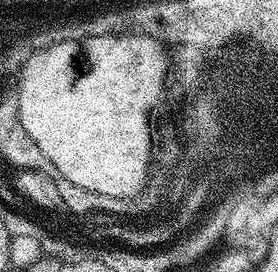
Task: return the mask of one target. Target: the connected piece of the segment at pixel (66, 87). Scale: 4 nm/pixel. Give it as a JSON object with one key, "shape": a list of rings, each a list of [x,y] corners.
{"shape":[[[96,38],[96,42],[88,39],[78,39],[77,42],[64,42],[46,47],[45,50],[32,55],[29,62],[23,67],[21,77],[21,120],[22,126],[42,148],[42,156],[52,162],[52,169],[65,182],[74,184],[86,192],[102,193],[105,197],[113,200],[128,200],[133,190],[138,191],[140,183],[143,182],[144,174],[142,168],[148,161],[148,122],[147,118],[151,115],[150,107],[156,102],[156,94],[161,90],[165,79],[169,77],[170,58],[162,56],[160,46],[156,42],[148,42],[148,38]]]}

